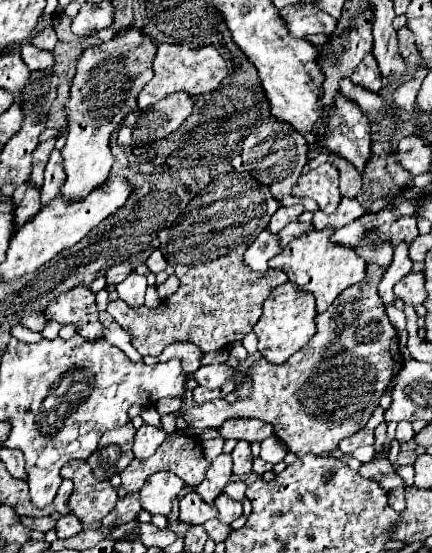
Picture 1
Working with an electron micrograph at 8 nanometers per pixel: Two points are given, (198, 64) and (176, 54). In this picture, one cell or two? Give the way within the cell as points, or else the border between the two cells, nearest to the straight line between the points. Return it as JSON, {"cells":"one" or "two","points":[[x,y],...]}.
{"cells":"one","points":[[187,56]]}

